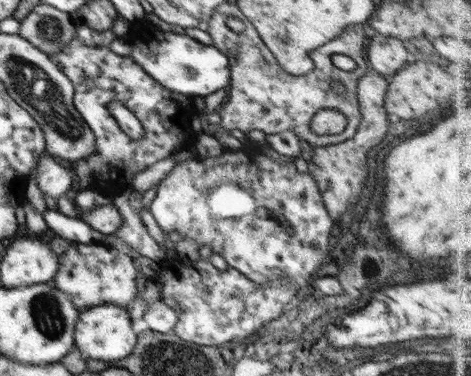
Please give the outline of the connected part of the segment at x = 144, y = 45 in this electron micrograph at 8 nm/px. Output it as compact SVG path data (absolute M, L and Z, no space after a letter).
M146 17L131 21L131 29L124 38L133 47L130 57L134 62L168 90L195 98L214 94L220 88L228 89L231 81L230 58L213 44L202 44L190 34L182 35L161 29Z

